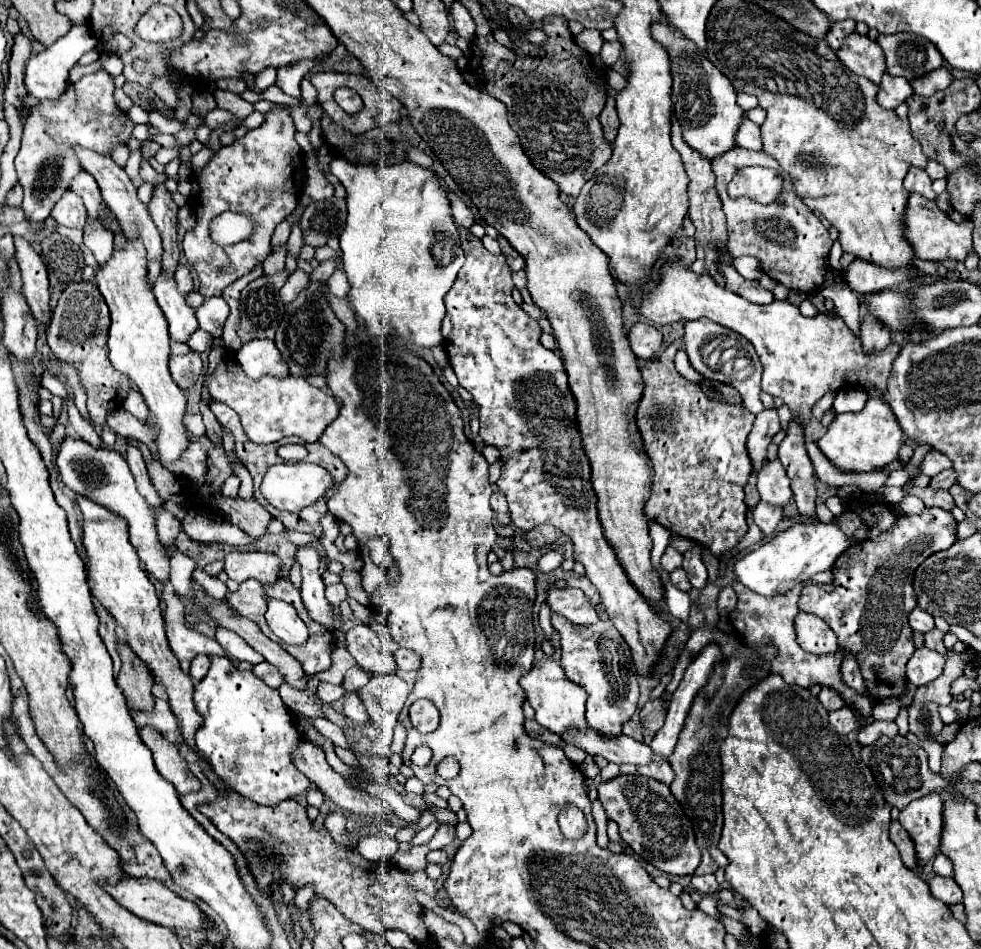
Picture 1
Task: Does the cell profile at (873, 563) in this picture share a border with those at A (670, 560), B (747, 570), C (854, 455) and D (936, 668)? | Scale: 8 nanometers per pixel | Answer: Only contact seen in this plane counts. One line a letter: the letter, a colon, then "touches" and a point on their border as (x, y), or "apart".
A: apart
B: touches (838, 557)
C: apart
D: touches (906, 666)

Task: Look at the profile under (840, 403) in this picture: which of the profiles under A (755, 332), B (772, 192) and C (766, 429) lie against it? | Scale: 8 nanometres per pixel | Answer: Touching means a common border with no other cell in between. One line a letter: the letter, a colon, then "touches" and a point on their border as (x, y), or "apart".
A: touches (846, 386)
B: apart
C: apart

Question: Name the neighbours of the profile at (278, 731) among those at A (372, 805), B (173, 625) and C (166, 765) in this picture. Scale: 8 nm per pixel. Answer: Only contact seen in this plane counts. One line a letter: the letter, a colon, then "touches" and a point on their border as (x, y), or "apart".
A: touches (297, 767)
B: touches (231, 662)
C: apart

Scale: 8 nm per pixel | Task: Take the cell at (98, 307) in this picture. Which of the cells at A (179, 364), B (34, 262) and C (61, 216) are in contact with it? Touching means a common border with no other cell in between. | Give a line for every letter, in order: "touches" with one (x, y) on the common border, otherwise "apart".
A: apart
B: touches (50, 318)
C: apart

